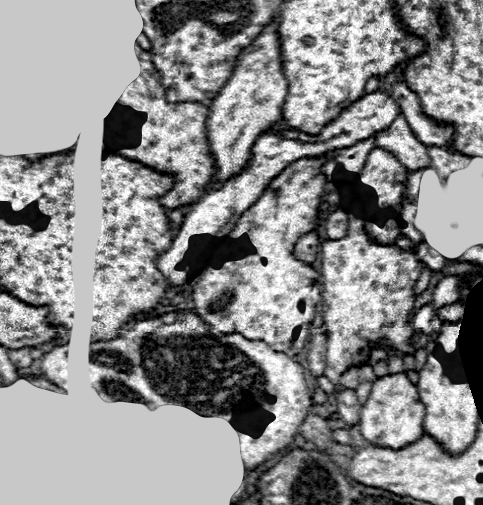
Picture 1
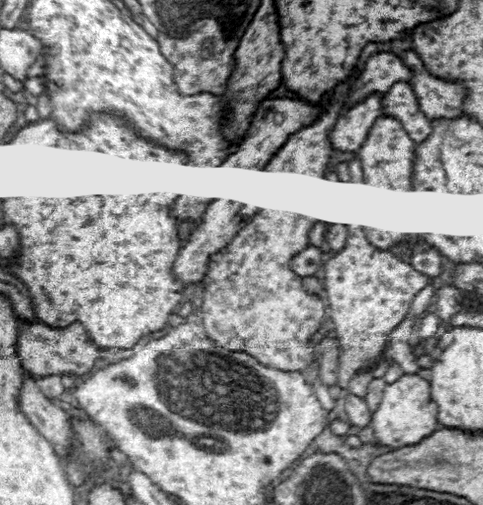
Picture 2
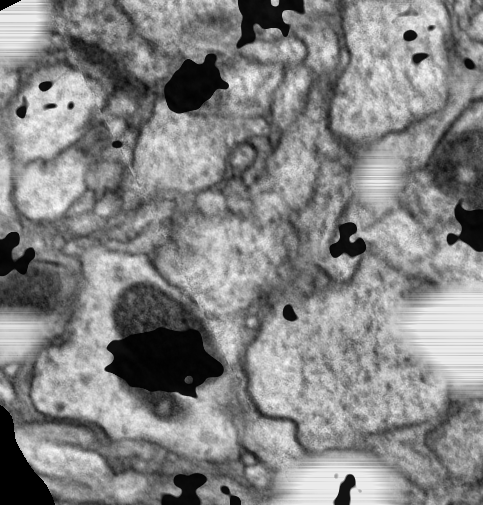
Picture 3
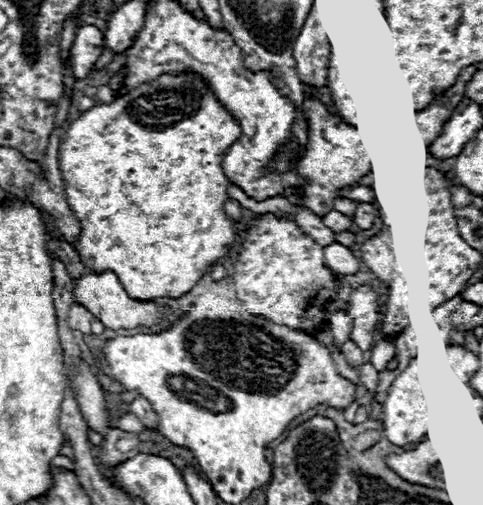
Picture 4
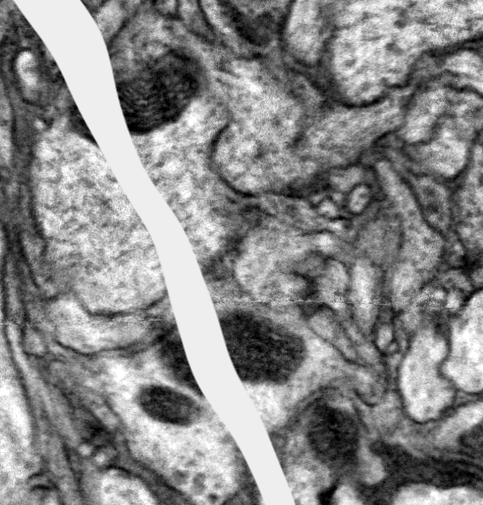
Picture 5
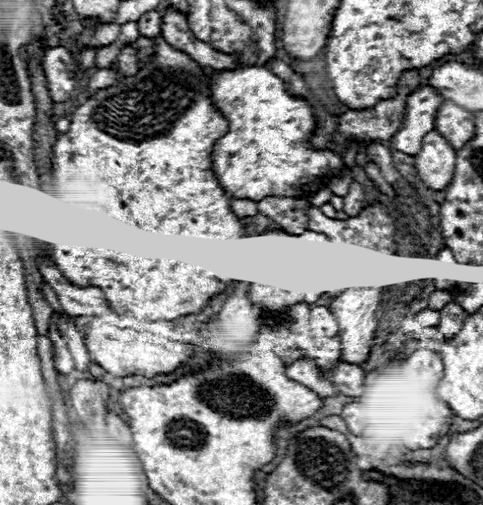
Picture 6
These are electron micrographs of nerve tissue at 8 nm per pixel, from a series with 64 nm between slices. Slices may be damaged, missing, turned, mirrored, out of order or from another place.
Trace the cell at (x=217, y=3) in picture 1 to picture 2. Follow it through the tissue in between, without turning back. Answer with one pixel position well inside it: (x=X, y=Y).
(x=203, y=11)

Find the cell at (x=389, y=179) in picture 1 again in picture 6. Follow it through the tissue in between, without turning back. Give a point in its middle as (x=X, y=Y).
(x=435, y=165)

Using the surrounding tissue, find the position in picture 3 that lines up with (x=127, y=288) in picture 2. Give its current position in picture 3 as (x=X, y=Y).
(x=298, y=364)

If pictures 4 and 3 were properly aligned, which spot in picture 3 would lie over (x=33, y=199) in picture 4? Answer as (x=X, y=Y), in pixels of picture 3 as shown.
(x=389, y=461)

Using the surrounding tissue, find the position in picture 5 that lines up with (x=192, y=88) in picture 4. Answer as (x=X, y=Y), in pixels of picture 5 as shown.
(x=174, y=86)

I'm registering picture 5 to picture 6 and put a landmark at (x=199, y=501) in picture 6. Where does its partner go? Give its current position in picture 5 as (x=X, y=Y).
(x=180, y=472)

